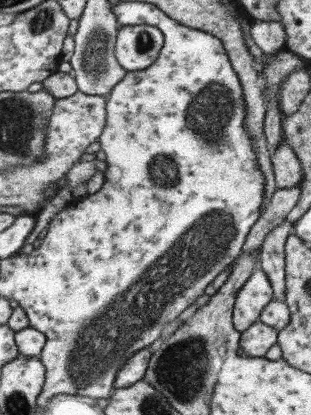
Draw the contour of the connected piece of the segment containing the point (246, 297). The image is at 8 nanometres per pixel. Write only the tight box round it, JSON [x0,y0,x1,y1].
[232,266,274,332]

